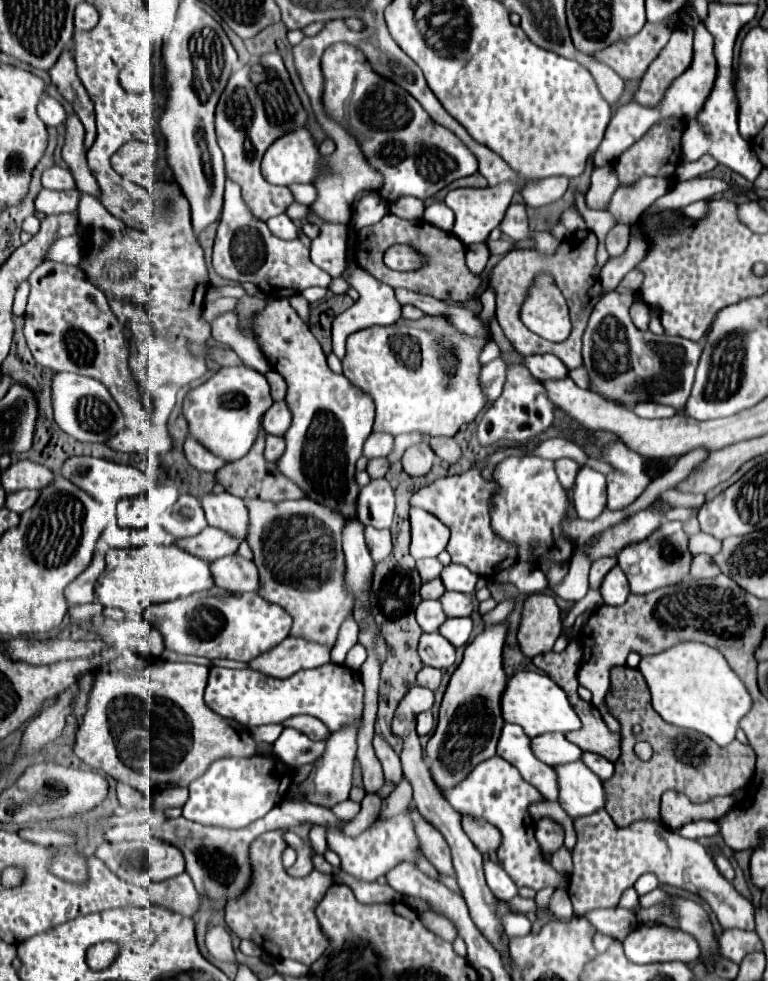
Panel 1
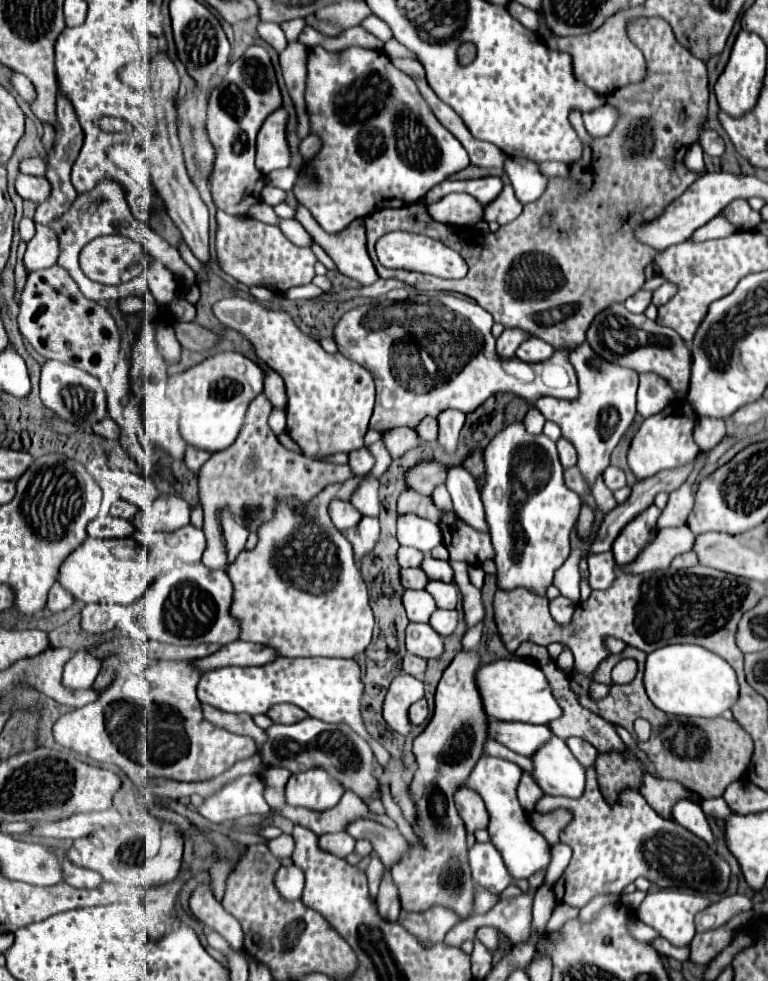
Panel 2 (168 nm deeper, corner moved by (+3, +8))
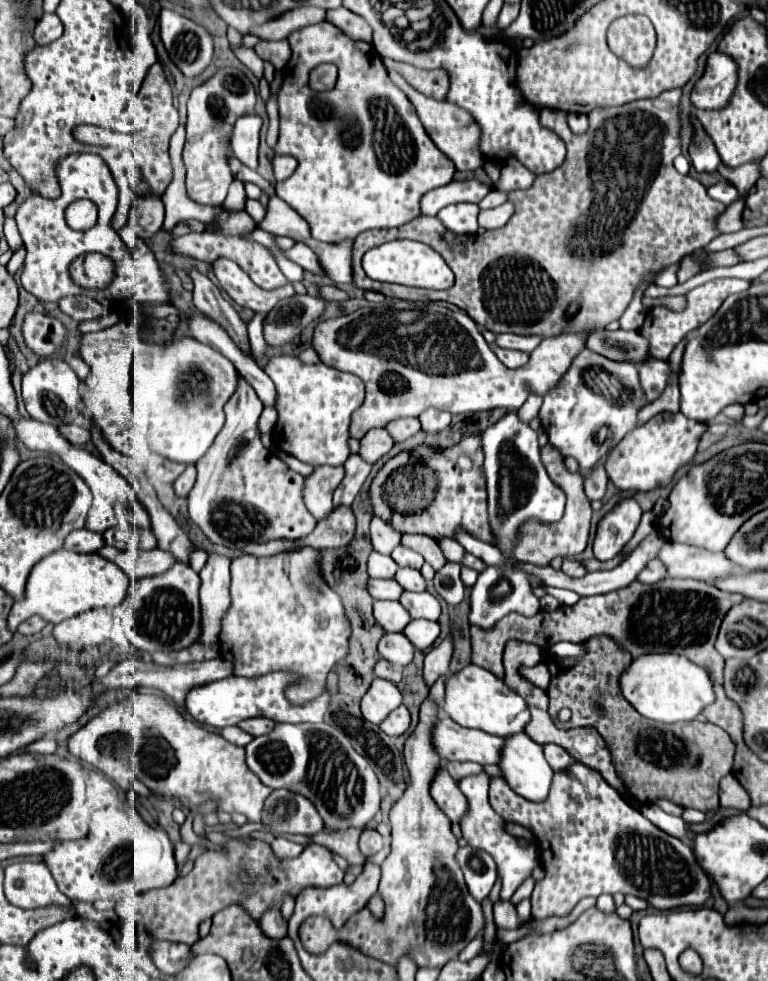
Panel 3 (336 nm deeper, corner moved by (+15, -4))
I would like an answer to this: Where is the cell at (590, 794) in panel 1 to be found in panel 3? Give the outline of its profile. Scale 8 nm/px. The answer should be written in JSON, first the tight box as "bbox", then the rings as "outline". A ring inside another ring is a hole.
{"bbox":[499,734,553,802],"outline":[[[515,734],[513,738],[507,738],[509,746],[505,746],[505,758],[501,758],[499,768],[505,774],[505,782],[523,798],[531,802],[543,802],[549,796],[551,782],[553,782],[553,768],[549,768],[549,762],[545,760],[543,746],[533,742],[527,734]]]}

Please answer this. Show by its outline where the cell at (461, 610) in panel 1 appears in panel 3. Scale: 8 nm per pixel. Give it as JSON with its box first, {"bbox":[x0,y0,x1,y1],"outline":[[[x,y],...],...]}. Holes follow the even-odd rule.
{"bbox":[399,592,441,620],"outline":[[[403,592],[399,600],[411,614],[411,618],[427,618],[427,620],[439,620],[441,616],[441,604],[439,600],[429,592]]]}

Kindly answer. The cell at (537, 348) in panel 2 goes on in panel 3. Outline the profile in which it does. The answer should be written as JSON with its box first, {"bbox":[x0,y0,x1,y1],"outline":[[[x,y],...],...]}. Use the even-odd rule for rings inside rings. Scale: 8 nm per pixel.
{"bbox":[493,348,529,368],"outline":[[[493,348],[497,358],[507,366],[507,368],[519,368],[519,366],[525,366],[529,362],[529,354],[525,352],[513,352],[513,350],[501,350],[501,348]]]}

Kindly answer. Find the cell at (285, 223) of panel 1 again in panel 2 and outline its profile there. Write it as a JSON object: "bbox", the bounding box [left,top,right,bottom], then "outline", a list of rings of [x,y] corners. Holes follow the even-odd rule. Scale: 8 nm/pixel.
{"bbox":[279,220,313,248],"outline":[[[281,220],[279,228],[281,228],[281,232],[283,232],[293,244],[297,244],[297,246],[309,246],[309,248],[311,248],[313,238],[307,234],[307,230],[305,230],[297,220]]]}

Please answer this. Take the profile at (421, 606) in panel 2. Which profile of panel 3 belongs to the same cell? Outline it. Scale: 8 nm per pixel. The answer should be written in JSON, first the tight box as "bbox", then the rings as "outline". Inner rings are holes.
{"bbox":[373,600,411,632],"outline":[[[377,600],[373,604],[373,614],[375,614],[377,622],[381,622],[381,626],[387,632],[403,632],[405,626],[411,622],[411,616],[401,606],[401,602],[383,602],[383,600]]]}

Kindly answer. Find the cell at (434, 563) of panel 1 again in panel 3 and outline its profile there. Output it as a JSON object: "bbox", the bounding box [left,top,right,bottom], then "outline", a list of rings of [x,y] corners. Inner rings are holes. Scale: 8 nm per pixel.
{"bbox":[369,552,399,578],"outline":[[[377,552],[369,556],[369,576],[371,578],[395,578],[397,570],[399,566],[391,556],[383,556]]]}

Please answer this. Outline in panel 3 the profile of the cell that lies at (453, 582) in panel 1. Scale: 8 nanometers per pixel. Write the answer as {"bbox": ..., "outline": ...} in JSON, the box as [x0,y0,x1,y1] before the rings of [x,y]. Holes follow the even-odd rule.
{"bbox":[395,568,427,592],"outline":[[[399,568],[395,580],[397,580],[405,590],[411,590],[411,592],[425,592],[425,590],[427,590],[425,578],[423,578],[421,572],[415,570],[415,568]]]}

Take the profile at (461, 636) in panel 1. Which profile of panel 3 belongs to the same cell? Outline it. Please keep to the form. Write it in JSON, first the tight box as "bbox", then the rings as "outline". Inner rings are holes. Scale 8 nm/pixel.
{"bbox":[403,620,439,650],"outline":[[[411,620],[409,626],[403,630],[403,634],[413,642],[417,650],[429,648],[435,638],[439,636],[439,622],[429,622],[429,620]]]}

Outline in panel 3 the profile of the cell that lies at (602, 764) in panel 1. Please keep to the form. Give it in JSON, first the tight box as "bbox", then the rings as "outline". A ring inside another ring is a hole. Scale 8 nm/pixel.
{"bbox":[543,744,573,772],"outline":[[[545,744],[543,750],[545,750],[545,758],[549,760],[549,766],[555,772],[563,772],[563,770],[567,770],[573,764],[573,758],[567,754],[567,750],[563,750],[557,744]]]}

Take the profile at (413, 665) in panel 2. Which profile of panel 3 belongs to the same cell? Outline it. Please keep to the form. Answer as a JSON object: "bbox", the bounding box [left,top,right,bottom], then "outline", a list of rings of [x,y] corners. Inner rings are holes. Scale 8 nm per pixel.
{"bbox":[375,660,401,684],"outline":[[[387,660],[377,662],[375,674],[377,674],[377,678],[385,678],[385,680],[389,680],[389,682],[393,682],[393,684],[399,684],[399,682],[401,682],[401,668],[389,664]]]}

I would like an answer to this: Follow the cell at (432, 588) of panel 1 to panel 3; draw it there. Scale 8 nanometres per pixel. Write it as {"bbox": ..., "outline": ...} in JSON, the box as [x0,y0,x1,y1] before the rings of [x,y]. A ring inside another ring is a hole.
{"bbox":[369,580,403,600],"outline":[[[369,580],[369,594],[375,600],[399,600],[403,588],[393,580]]]}

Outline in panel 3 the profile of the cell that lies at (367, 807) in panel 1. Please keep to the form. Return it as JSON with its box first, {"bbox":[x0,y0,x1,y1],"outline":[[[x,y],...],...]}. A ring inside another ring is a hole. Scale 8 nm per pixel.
{"bbox":[139,840,345,946],"outline":[[[257,840],[257,846],[233,846],[233,842],[229,842],[229,846],[225,846],[225,854],[207,850],[195,860],[189,874],[175,878],[175,882],[165,888],[141,894],[139,918],[157,938],[185,942],[191,946],[199,940],[199,924],[225,906],[225,890],[221,880],[227,880],[227,904],[239,902],[255,920],[259,920],[269,906],[281,906],[281,896],[285,890],[297,896],[297,892],[305,886],[341,884],[343,874],[345,872],[335,864],[333,854],[317,844],[305,846],[297,858],[281,862],[271,852],[271,846],[261,840]]]}

